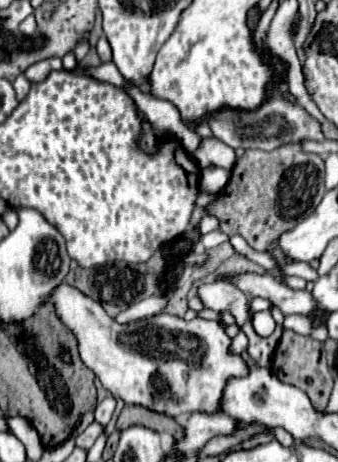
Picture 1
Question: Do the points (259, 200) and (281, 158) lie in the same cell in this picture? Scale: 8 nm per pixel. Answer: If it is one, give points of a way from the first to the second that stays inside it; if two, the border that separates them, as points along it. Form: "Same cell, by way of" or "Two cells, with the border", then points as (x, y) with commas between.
Same cell, by way of (271, 179)

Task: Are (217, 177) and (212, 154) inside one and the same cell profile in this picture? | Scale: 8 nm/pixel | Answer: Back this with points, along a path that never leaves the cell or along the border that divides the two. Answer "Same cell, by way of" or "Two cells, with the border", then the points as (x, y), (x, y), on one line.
Two cells, with the border (200, 169), (207, 169), (208, 167), (221, 167), (225, 168), (225, 170), (230, 171)

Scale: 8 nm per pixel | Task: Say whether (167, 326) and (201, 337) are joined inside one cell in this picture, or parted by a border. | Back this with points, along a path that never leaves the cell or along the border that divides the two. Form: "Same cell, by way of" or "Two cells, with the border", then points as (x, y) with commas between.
Same cell, by way of (197, 330)

